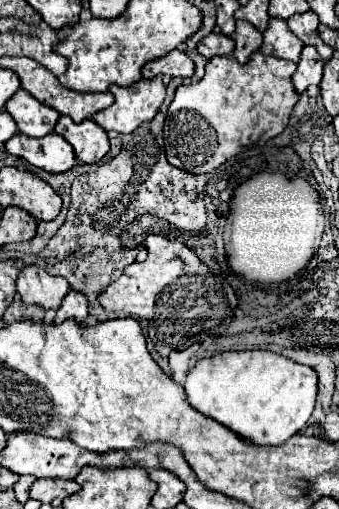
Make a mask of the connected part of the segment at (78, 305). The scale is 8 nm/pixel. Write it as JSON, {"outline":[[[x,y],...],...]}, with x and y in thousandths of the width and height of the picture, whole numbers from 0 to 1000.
{"outline":[[[206,572],[206,576],[189,583],[177,607],[165,611],[159,635],[177,639],[177,635],[195,631],[195,627],[218,627],[218,631],[236,639],[236,635],[248,635],[254,619],[260,619],[260,587],[254,587],[242,576],[230,576],[230,572]]]}

